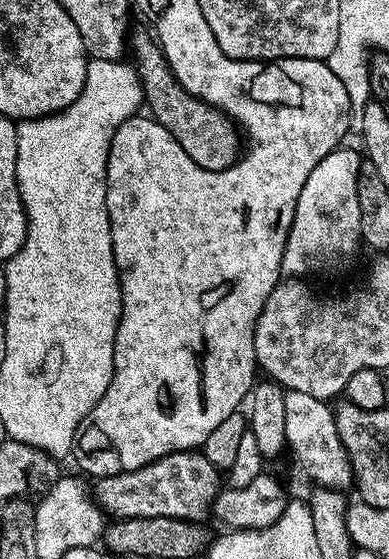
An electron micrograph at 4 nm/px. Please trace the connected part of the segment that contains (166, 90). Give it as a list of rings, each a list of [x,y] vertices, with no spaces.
[[[134,28],[129,31],[128,50],[131,55],[134,53],[132,62],[142,81],[144,102],[149,113],[180,142],[180,147],[196,164],[208,170],[227,170],[240,157],[239,127],[219,107],[192,96],[175,80],[157,37],[149,29],[146,30]]]

